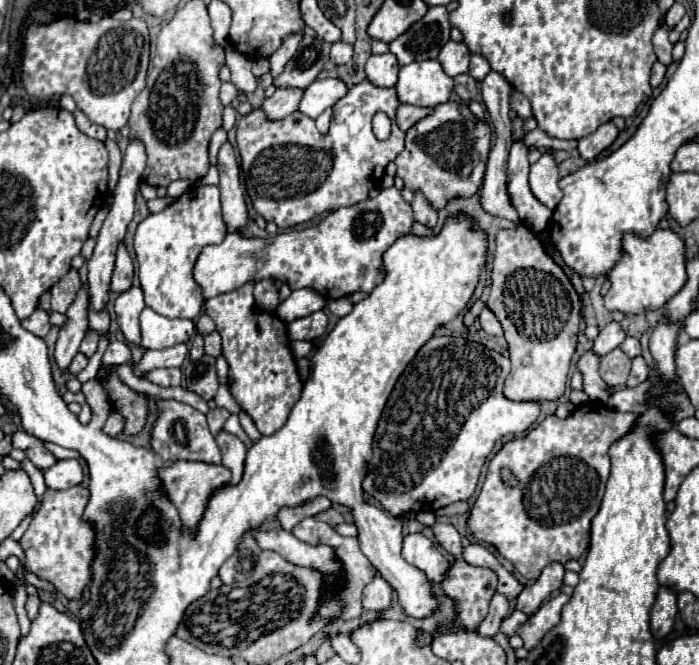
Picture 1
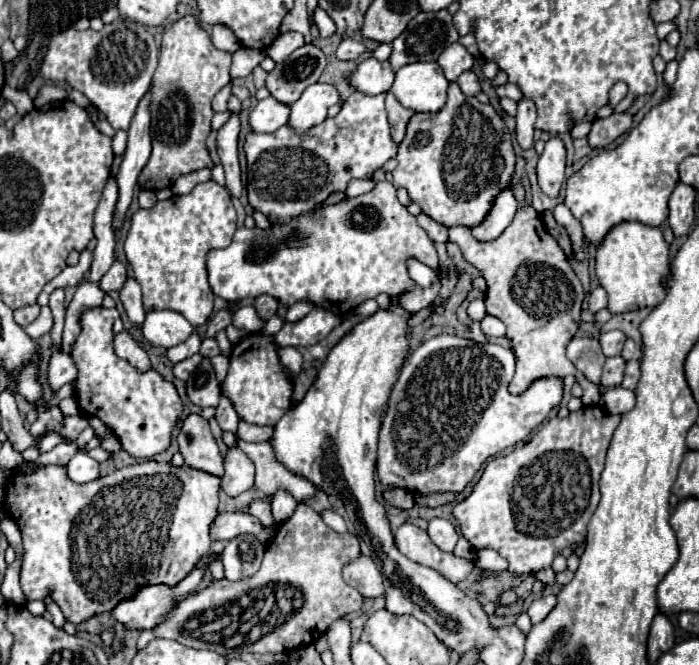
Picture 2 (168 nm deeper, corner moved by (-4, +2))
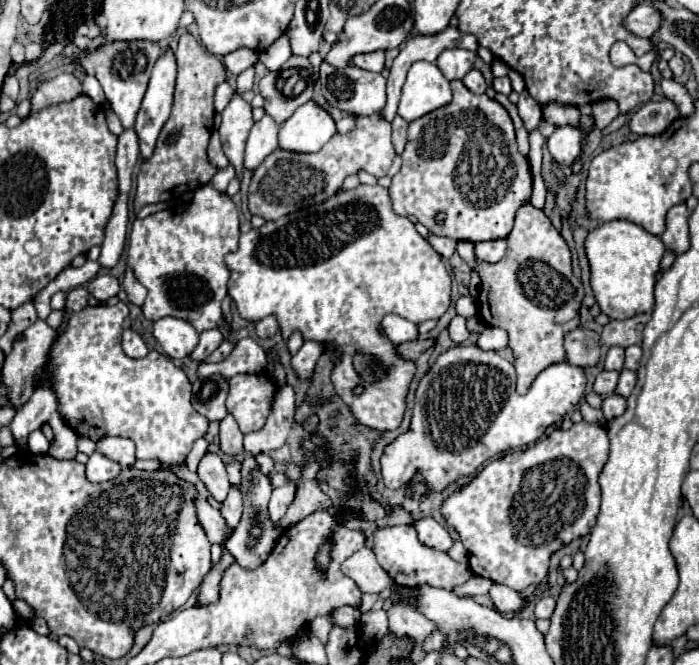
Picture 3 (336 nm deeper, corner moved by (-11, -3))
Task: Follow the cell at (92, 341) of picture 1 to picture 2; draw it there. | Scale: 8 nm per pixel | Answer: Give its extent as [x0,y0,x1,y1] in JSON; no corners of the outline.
[71,308,183,458]

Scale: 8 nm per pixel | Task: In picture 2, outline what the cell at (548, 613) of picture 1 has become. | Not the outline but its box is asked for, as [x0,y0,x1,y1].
[527,594,557,624]

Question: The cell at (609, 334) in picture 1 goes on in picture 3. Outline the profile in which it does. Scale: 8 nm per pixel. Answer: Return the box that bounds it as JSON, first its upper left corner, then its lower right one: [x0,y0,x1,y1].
[604,347,624,371]

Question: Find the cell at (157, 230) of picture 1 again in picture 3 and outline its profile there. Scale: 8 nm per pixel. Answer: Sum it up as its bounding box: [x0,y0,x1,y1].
[128,185,240,333]

